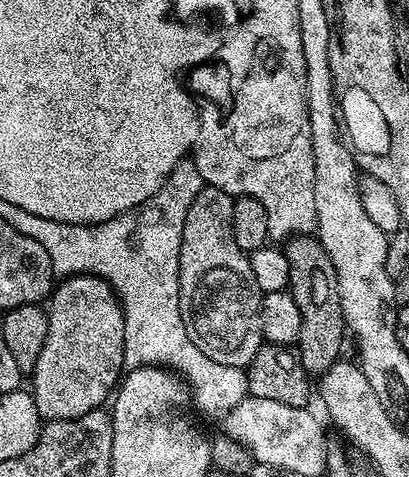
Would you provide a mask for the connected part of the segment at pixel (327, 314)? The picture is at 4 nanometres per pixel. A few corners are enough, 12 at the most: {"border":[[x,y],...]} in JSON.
{"border":[[312,235],[289,240],[298,356],[319,375],[346,338],[334,263]]}

